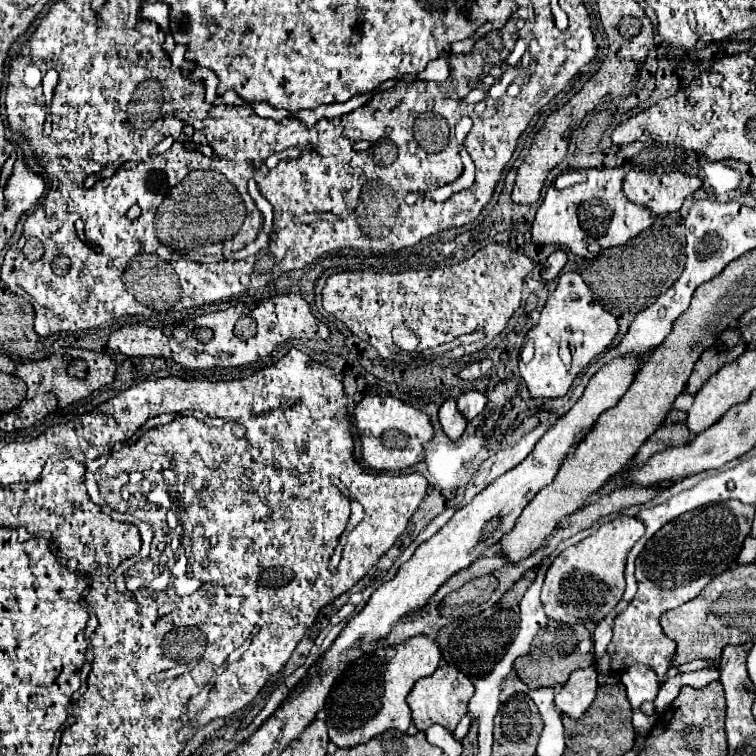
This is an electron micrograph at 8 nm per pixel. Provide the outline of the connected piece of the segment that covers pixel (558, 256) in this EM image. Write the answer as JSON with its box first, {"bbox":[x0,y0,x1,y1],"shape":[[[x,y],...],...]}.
{"bbox":[542,249,566,281],"shape":[[[560,249],[554,251],[554,253],[548,257],[548,261],[546,261],[546,269],[544,269],[544,273],[542,273],[542,279],[552,281],[552,279],[562,271],[564,263],[566,263],[566,253],[560,251]]]}

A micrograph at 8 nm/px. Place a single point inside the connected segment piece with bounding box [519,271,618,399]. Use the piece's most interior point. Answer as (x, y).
(572, 319)

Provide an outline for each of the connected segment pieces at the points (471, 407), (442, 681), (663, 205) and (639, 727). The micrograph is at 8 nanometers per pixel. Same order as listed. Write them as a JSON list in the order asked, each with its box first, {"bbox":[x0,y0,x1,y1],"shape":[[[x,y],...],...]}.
[{"bbox":[458,391,486,421],"shape":[[[468,391],[468,393],[462,393],[458,397],[458,411],[468,421],[472,421],[484,407],[486,407],[486,397],[482,393],[478,393],[478,391]]]},{"bbox":[408,665,474,731],"shape":[[[440,665],[432,675],[418,679],[408,695],[408,705],[412,709],[414,725],[418,727],[418,731],[426,731],[430,725],[440,723],[448,731],[454,731],[454,727],[468,711],[468,699],[472,697],[472,693],[474,693],[474,685],[462,671],[458,671],[452,665]]]},{"bbox":[624,171,702,215],"shape":[[[630,171],[624,177],[624,195],[642,207],[648,207],[654,215],[666,215],[678,211],[682,201],[702,187],[698,177],[684,175],[680,171],[672,173],[646,173]]]},{"bbox":[632,709,656,733],"shape":[[[636,709],[634,715],[632,715],[632,725],[634,725],[636,733],[646,733],[646,731],[650,731],[654,723],[656,723],[656,717],[654,717],[654,715],[646,717],[646,715],[640,713],[640,709]]]}]

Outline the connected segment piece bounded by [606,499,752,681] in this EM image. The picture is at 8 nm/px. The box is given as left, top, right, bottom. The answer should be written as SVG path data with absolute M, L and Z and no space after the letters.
M728 499L676 517L646 543L644 551L636 559L636 597L614 619L614 635L606 647L610 657L610 675L618 675L620 665L626 669L642 663L650 667L660 681L666 681L676 655L676 643L664 635L660 615L698 597L716 575L736 567L742 543L750 533L750 525L752 505Z

